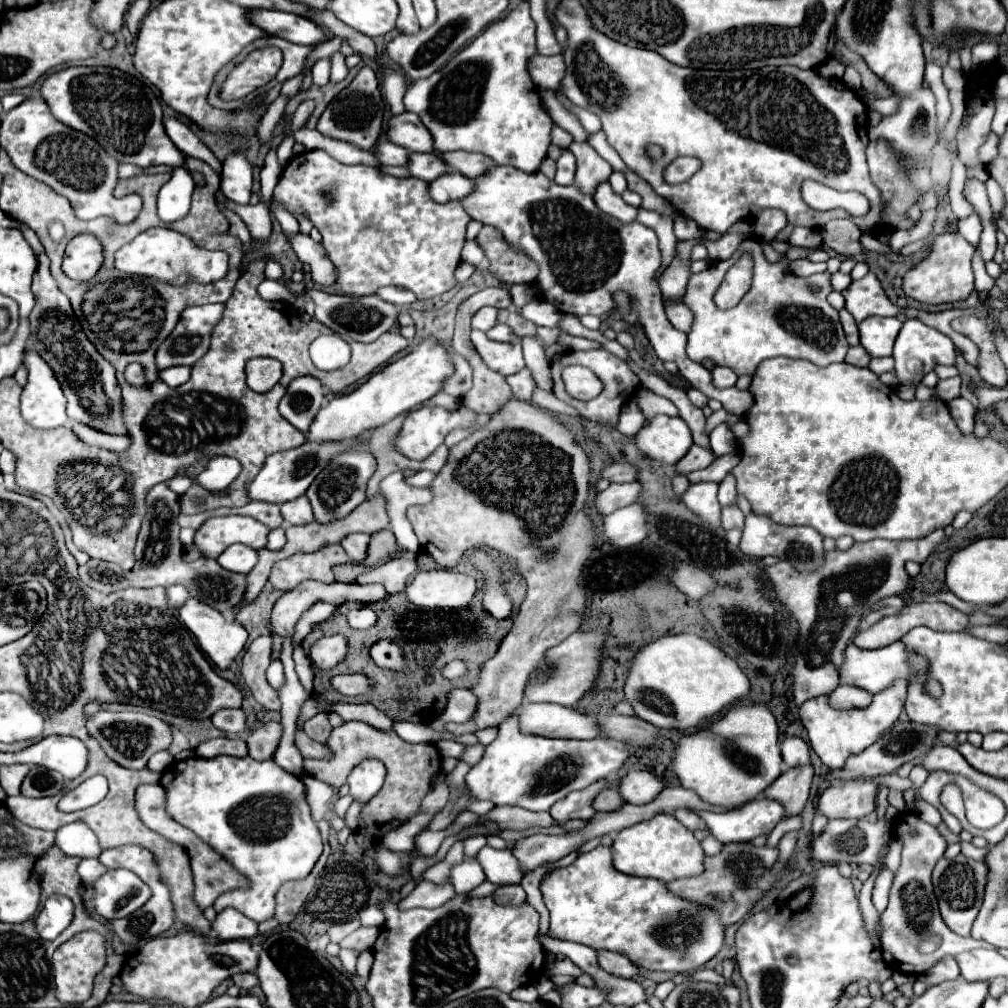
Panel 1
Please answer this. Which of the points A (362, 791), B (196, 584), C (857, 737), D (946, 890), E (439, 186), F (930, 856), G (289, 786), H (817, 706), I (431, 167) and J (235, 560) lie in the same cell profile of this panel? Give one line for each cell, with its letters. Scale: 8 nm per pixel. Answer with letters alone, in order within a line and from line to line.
A
B
C H
D
E
F
G
I
J

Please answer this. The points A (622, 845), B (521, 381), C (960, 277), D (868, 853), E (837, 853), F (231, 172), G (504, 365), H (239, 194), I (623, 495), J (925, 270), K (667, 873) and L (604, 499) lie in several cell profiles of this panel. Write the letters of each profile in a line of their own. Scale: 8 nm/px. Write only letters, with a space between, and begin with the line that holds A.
A K
B
C J
D E
F H
G
I L

